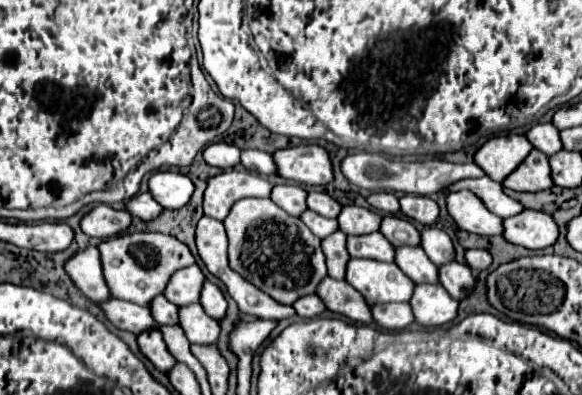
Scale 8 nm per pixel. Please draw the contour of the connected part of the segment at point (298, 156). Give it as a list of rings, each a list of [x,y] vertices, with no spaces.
[[[302,143],[298,147],[278,149],[272,153],[276,173],[302,185],[326,185],[332,181],[332,165],[324,147]]]

